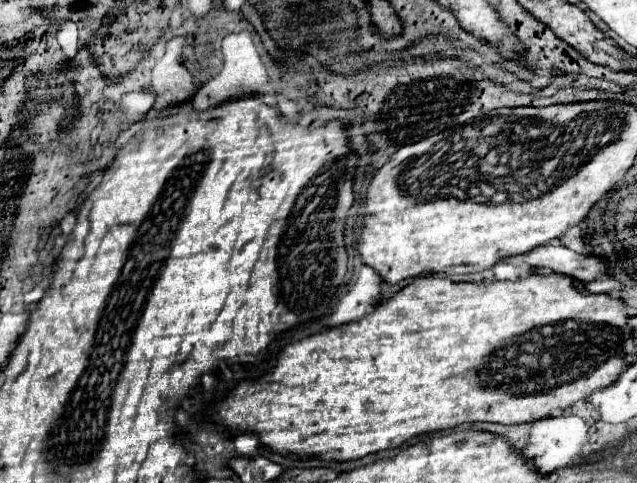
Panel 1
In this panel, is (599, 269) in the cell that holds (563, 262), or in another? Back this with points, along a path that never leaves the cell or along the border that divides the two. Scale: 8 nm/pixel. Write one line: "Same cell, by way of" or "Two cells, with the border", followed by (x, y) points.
Same cell, by way of (576, 263)

